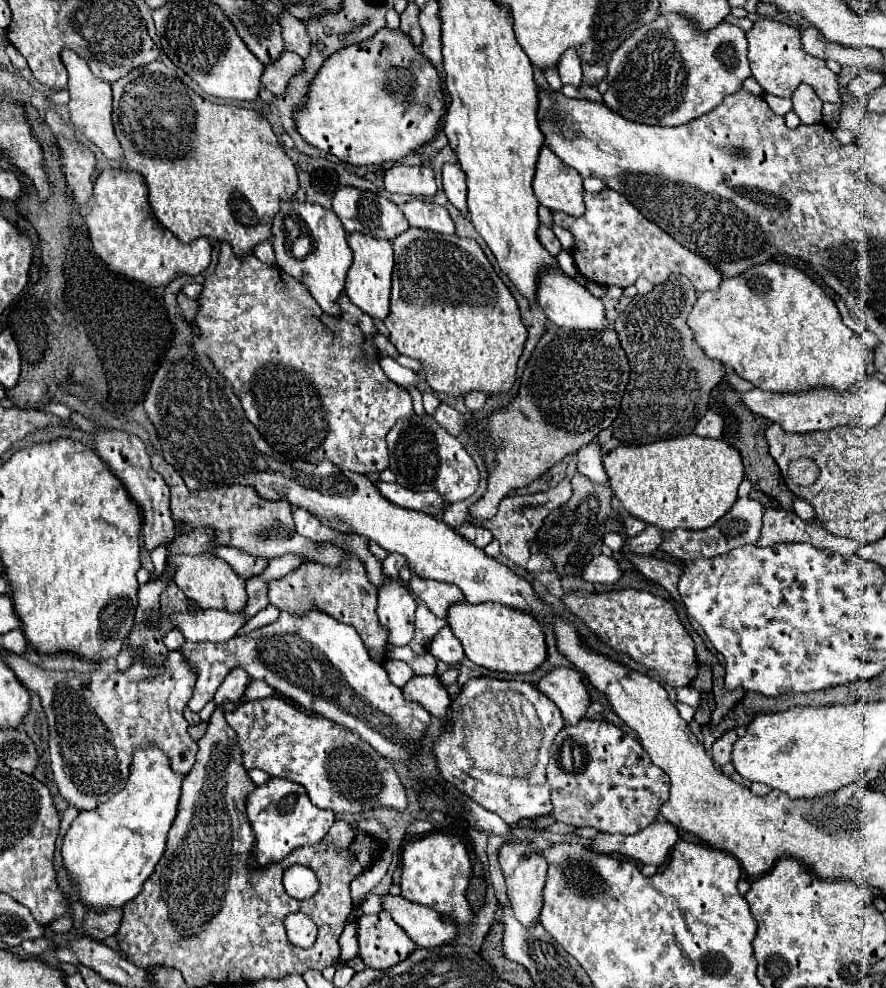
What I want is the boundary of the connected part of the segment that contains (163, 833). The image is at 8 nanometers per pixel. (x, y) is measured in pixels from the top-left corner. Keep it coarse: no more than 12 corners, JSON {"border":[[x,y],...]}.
{"border":[[134,750],[126,788],[72,822],[80,900],[124,906],[162,858],[184,774]]}

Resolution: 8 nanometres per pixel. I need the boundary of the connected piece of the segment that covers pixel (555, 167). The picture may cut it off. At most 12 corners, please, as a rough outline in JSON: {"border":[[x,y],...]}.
{"border":[[546,146],[532,188],[548,210],[584,214],[580,174]]}

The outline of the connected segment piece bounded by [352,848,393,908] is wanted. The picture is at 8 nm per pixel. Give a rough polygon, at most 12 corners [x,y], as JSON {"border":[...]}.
{"border":[[385,848],[380,860],[352,882],[354,908],[384,878],[393,851]]}

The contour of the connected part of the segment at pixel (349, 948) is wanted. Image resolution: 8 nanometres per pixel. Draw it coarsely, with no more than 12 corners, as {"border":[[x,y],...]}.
{"border":[[358,916],[346,924],[340,936],[340,962],[358,954]]}

